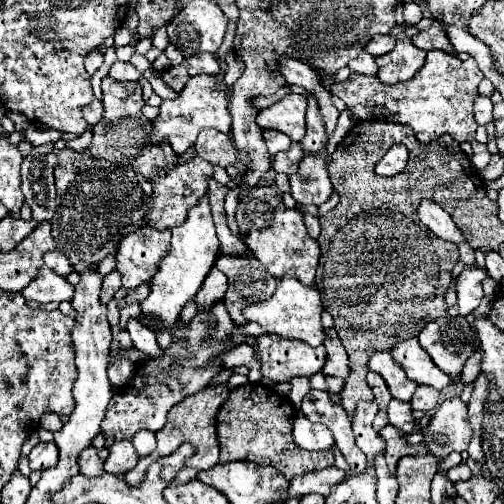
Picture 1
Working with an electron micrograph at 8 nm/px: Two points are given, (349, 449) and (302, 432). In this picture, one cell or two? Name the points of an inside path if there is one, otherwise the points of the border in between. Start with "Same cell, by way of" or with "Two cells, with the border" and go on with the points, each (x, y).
Two cells, with the border (300, 410), (307, 416), (307, 419), (323, 424), (331, 430), (335, 438), (335, 446)

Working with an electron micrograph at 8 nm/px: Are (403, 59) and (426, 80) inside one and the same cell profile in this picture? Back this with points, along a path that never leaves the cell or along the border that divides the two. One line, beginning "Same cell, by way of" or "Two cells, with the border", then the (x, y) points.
Two cells, with the border (376, 75), (377, 79), (385, 85), (396, 86), (396, 84), (410, 81), (415, 78), (415, 75), (419, 74), (419, 71), (422, 71), (427, 52)

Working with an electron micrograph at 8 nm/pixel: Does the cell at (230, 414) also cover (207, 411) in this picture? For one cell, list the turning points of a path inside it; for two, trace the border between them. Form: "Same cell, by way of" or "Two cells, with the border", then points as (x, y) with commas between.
Two cells, with the border (218, 464), (220, 455), (220, 445), (216, 430), (217, 415), (219, 414), (221, 407), (227, 402), (230, 391)

